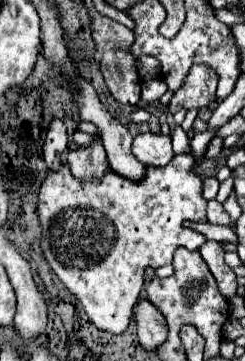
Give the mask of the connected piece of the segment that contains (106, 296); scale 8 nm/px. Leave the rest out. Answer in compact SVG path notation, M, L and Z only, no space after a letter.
M181 153L171 159L165 167L147 167L147 173L139 181L123 179L119 173L107 173L103 179L81 181L71 175L67 163L59 171L47 171L39 191L39 223L43 229L41 249L53 269L53 273L65 283L65 287L79 299L89 319L103 331L123 333L131 321L135 303L143 289L143 271L149 267L147 261L155 261L155 267L171 265L173 253L179 245L187 249L199 249L205 237L193 229L185 229L183 221L208 221L207 201L201 195L201 177L195 171L195 157Z

